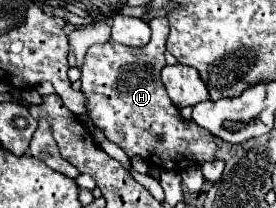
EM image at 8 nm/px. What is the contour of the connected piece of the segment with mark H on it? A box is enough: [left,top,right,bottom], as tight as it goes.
[81,18,215,172]

